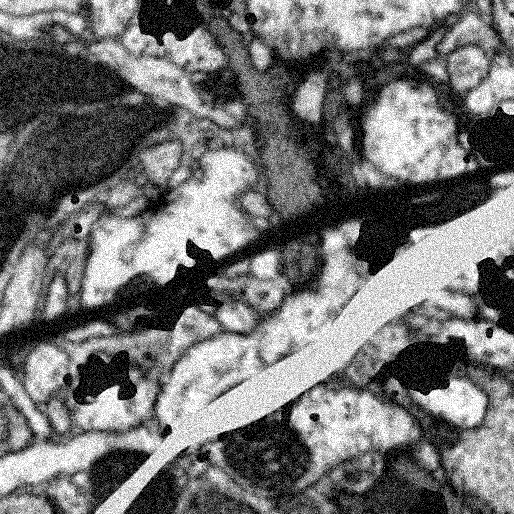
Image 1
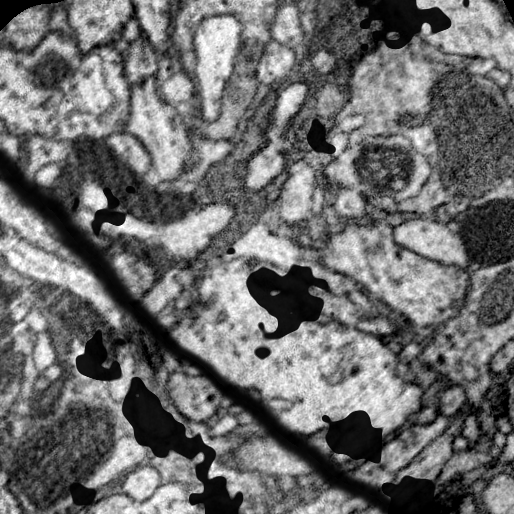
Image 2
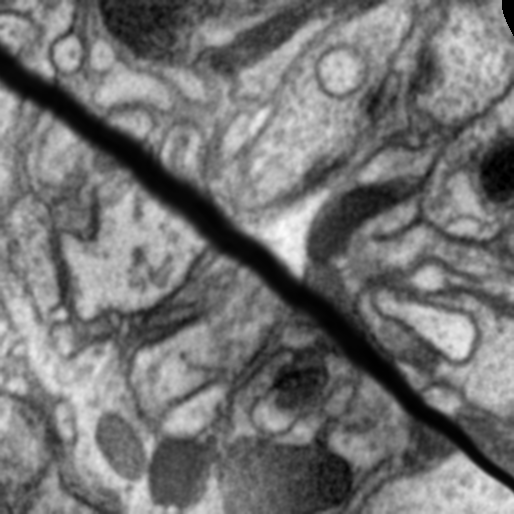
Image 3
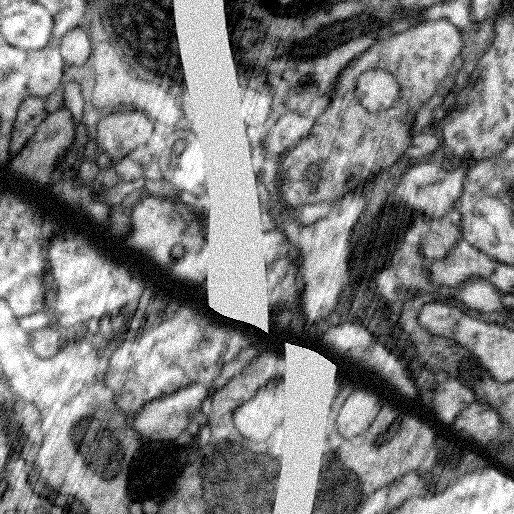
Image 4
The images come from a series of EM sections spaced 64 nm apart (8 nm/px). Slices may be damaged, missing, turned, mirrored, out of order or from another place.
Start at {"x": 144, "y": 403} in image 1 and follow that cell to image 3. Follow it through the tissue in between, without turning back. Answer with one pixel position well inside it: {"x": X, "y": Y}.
{"x": 224, "y": 342}

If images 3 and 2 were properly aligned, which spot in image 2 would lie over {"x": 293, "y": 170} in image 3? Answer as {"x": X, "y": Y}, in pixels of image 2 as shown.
{"x": 125, "y": 266}

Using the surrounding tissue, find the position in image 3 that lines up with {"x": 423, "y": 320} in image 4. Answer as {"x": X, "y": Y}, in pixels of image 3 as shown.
{"x": 375, "y": 302}

